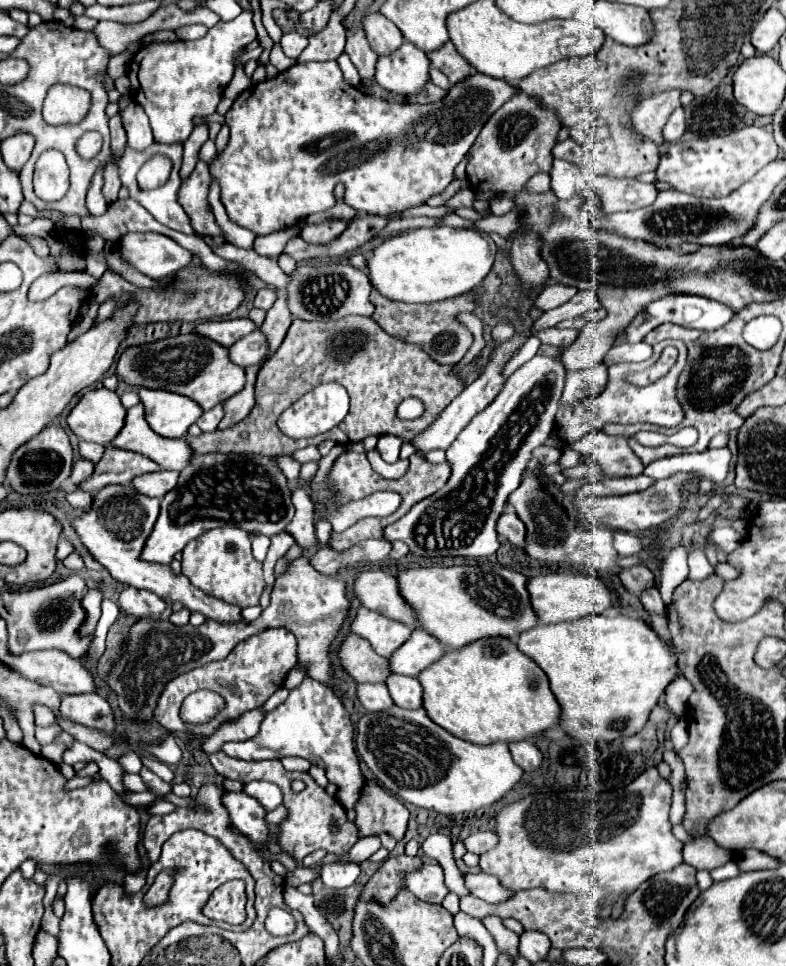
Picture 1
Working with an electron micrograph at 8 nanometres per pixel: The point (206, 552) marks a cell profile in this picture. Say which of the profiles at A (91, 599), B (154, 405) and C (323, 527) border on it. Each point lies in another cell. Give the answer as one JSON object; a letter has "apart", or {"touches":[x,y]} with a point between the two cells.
{"A":"apart","B":"apart","C":"apart"}

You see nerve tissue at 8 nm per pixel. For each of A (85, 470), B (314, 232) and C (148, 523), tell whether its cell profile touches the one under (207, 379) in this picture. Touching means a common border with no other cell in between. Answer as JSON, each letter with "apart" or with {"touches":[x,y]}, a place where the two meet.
{"A":"apart","B":"apart","C":"apart"}

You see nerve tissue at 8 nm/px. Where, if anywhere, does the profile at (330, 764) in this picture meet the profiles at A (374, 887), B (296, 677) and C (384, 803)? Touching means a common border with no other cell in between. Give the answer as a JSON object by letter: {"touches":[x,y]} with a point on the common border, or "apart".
{"A":"apart","B":{"touches":[300,683]},"C":{"touches":[362,795]}}

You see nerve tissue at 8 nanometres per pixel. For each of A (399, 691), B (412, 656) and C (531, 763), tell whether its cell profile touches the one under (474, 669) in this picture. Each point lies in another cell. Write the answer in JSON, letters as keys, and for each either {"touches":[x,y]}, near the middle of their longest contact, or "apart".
{"A":{"touches":[422,690]},"B":{"touches":[431,663]},"C":{"touches":[517,740]}}

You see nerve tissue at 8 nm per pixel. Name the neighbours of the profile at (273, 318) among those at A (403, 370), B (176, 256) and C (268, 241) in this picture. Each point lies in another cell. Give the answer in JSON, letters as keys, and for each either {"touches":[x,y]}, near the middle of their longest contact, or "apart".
{"A":{"touches":[283,338]},"B":"apart","C":"apart"}

